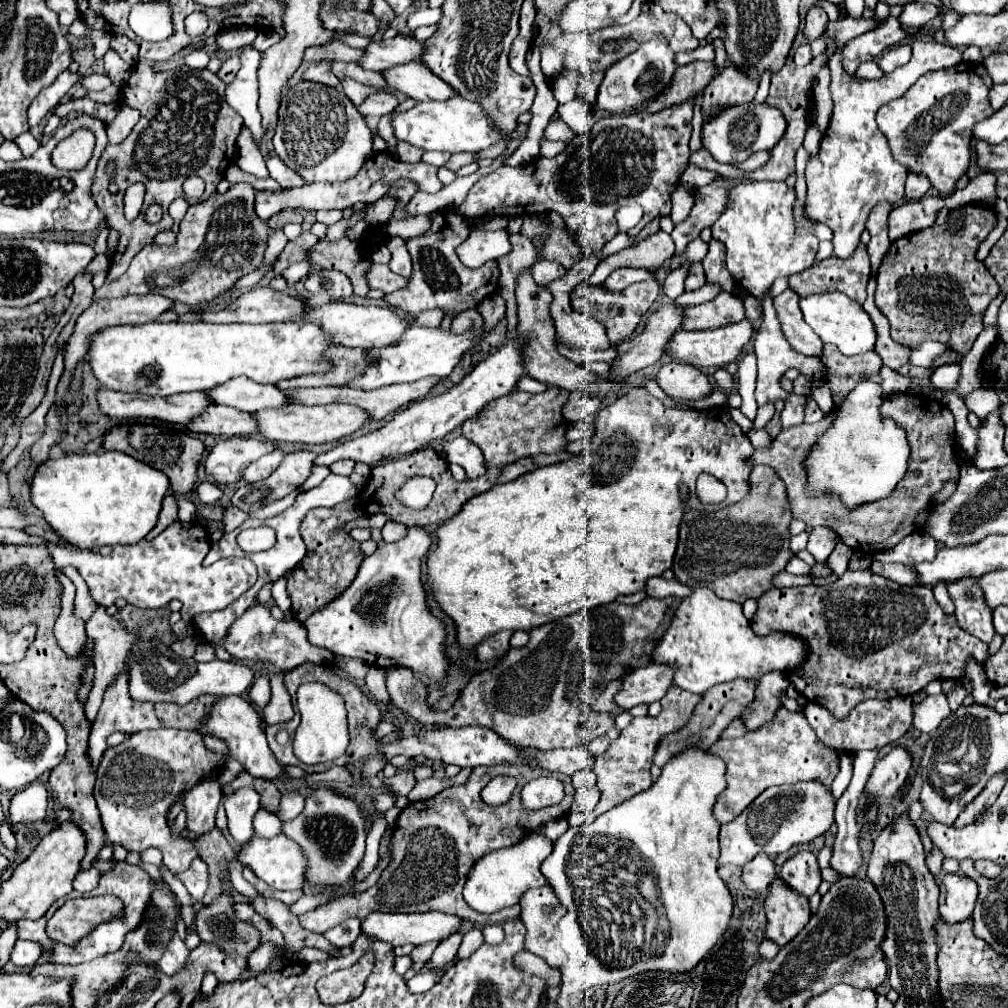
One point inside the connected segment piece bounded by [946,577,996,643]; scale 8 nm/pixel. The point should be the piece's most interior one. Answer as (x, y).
(974, 614)

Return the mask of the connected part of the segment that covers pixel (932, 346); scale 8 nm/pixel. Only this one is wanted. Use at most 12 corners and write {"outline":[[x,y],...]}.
{"outline":[[938,341],[922,343],[910,355],[910,365],[932,369],[936,357],[950,353]]}

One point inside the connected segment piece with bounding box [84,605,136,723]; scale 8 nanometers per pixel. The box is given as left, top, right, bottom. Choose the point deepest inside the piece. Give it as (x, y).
(111, 642)

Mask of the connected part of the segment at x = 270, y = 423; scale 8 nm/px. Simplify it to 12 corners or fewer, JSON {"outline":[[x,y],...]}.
{"outline":[[348,403],[254,413],[270,441],[332,443],[370,421]]}

